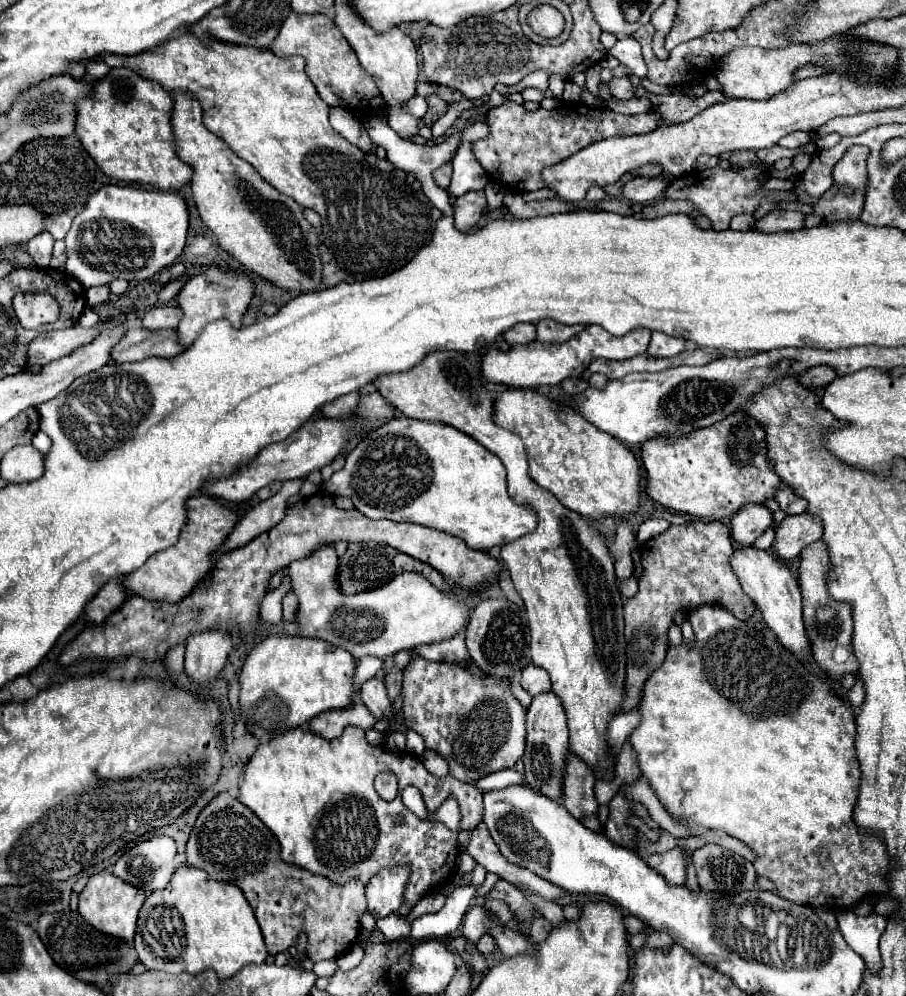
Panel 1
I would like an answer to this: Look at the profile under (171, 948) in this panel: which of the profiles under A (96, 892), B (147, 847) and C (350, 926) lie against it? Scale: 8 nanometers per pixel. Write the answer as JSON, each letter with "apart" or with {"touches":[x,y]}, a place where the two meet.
{"A":{"touches":[141,906]},"B":{"touches":[165,885]},"C":{"touches":[243,896]}}

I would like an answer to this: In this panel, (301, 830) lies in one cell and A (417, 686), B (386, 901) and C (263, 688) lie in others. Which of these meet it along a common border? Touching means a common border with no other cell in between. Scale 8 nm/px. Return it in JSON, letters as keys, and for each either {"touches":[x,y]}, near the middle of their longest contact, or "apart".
{"A":{"touches":[460,780]},"B":{"touches":[391,867]},"C":{"touches":[282,734]}}

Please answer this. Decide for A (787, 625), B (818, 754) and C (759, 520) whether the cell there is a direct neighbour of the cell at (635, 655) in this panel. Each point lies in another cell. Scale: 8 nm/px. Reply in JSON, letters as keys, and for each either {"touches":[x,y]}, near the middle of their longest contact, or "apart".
{"A":{"touches":[739,581]},"B":{"touches":[725,610]},"C":{"touches":[730,533]}}

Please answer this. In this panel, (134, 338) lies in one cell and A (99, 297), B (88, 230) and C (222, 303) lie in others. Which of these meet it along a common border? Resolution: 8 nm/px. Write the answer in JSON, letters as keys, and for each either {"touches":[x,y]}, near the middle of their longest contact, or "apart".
{"A":"apart","B":"apart","C":{"touches":[177,340]}}

